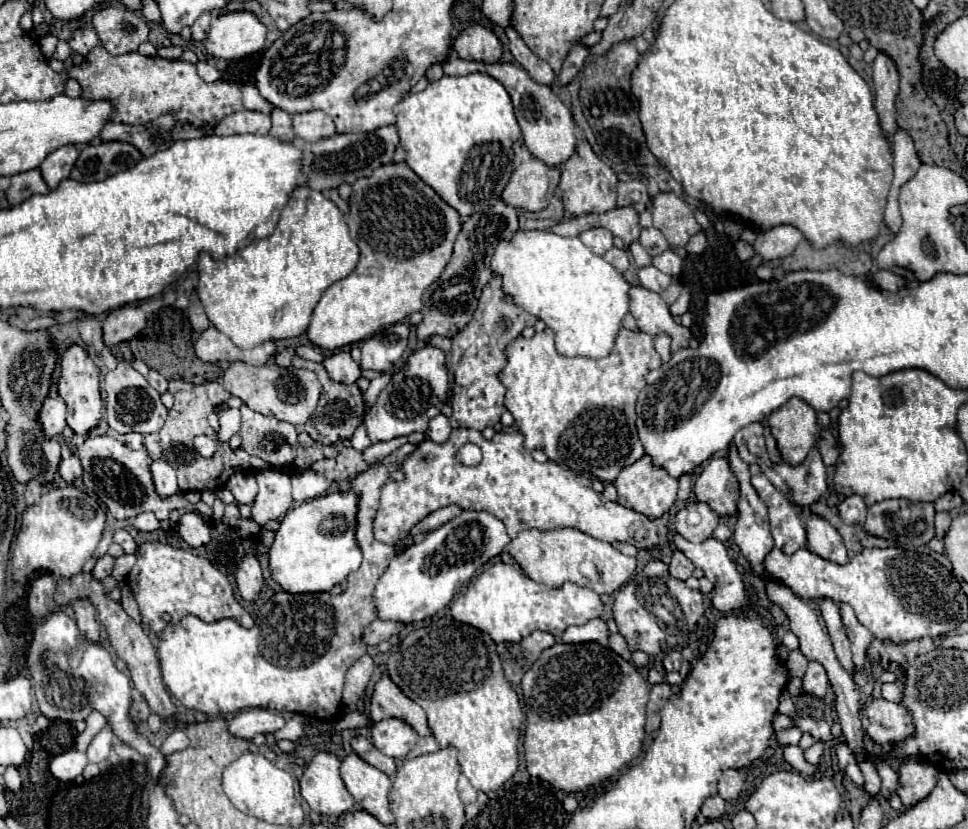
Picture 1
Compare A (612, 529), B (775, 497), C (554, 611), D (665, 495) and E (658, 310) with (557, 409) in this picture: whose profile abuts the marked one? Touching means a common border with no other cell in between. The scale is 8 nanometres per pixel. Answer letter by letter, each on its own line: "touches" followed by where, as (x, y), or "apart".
A: touches (569, 468)
B: apart
C: apart
D: touches (628, 466)
E: touches (645, 332)

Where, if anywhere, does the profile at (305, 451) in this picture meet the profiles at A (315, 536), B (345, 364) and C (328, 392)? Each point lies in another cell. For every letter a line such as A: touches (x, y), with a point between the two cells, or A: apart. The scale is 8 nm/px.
A: apart
B: apart
C: touches (317, 440)

